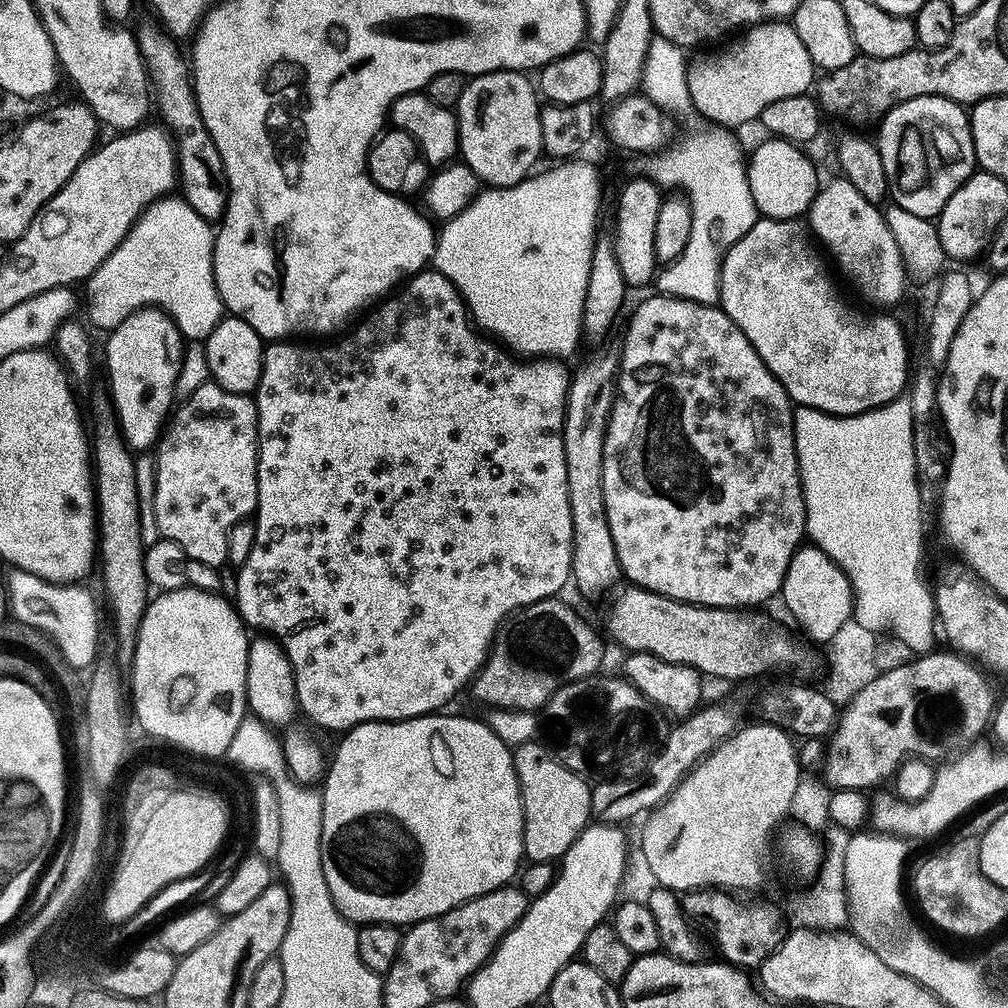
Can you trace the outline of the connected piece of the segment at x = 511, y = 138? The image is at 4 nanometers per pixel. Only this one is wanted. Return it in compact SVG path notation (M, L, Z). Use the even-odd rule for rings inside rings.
M521 72L473 77L457 104L461 157L481 183L491 189L518 186L529 178L532 168L543 157L542 102L535 83L528 79Z

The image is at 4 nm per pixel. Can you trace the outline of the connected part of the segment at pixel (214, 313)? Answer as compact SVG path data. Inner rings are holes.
M164 197L152 204L118 250L85 283L90 304L87 323L108 334L136 312L155 307L172 317L179 331L190 331L192 320L218 324L223 319L224 307L213 274L215 237L213 225L181 197Z

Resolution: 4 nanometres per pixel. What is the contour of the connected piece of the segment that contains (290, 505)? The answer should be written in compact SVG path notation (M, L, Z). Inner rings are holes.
M425 270L420 275L411 277L408 286L409 288L401 296L393 295L391 298L385 299L367 317L369 320L349 340L344 340L341 344L334 345L333 348L316 348L313 352L304 352L303 346L300 345L303 343L300 342L273 343L265 351L262 378L254 393L256 408L260 412L260 507L254 520L256 525L254 554L250 554L244 567L239 569L240 581L236 584L234 600L238 605L240 617L243 618L249 629L255 630L257 628L260 631L257 633L267 634L284 645L294 666L296 693L300 699L301 713L305 717L308 715L318 727L326 728L330 732L340 732L339 734L347 734L353 728L357 728L359 724L416 720L420 716L430 716L447 709L444 707L464 687L465 691L479 676L484 665L488 663L488 658L492 655L494 645L498 640L496 635L499 634L504 620L510 619L509 621L511 621L517 614L523 613L525 608L532 608L535 604L542 603L543 600L559 597L560 591L573 579L573 560L576 550L575 526L574 514L571 512L571 498L568 493L567 454L564 445L565 420L568 419L568 400L573 377L560 365L563 363L557 362L555 359L536 358L529 362L527 359L517 358L511 351L501 347L499 343L481 335L470 323L470 313L460 291L441 272Z

